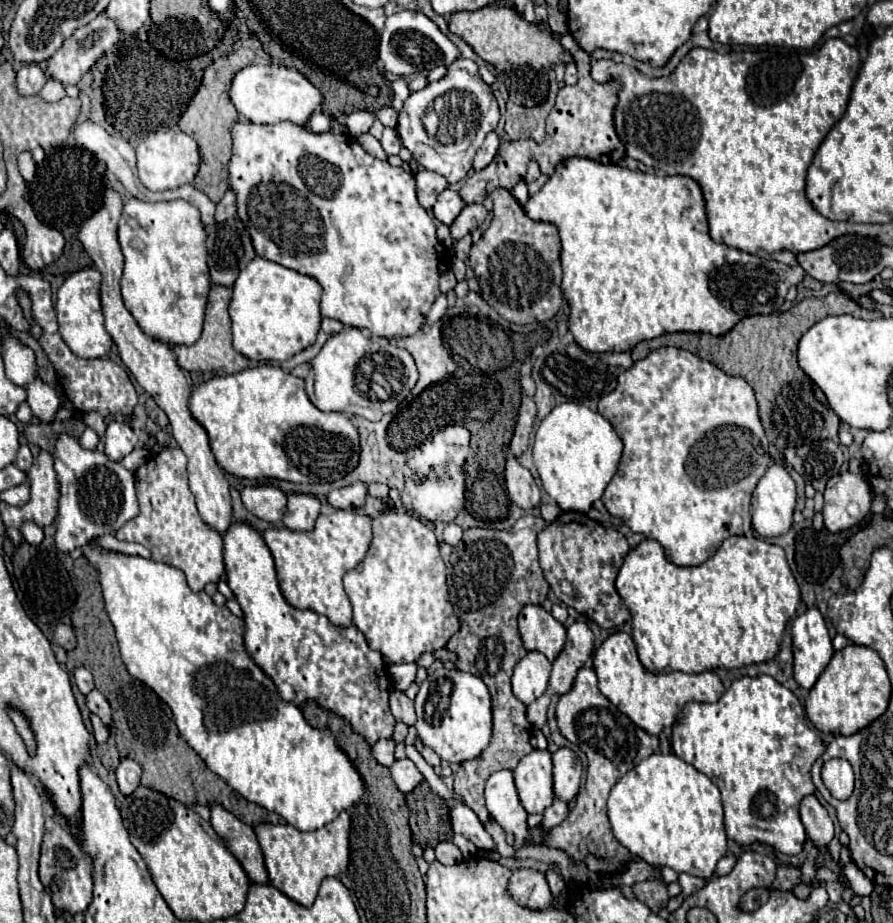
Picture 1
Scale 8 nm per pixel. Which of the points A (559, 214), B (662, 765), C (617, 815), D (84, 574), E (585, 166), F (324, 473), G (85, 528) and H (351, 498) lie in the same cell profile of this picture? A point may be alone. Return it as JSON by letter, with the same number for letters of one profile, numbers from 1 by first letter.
{"A":1,"B":2,"C":2,"D":3,"E":1,"F":4,"G":5,"H":6}

